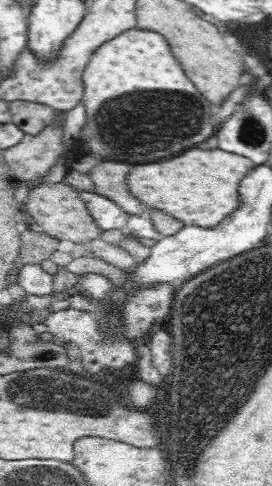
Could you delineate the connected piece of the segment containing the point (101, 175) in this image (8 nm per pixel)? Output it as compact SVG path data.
M99 160L90 172L95 184L94 191L113 200L128 215L146 215L147 207L131 193L127 185L127 175L133 171L133 165L111 163Z

